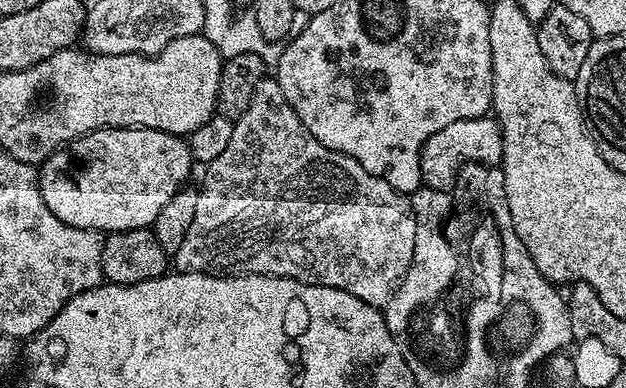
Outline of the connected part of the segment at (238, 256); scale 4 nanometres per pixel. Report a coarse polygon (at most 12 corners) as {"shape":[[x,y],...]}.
{"shape":[[264,76],[173,254],[385,307],[409,197]]}

